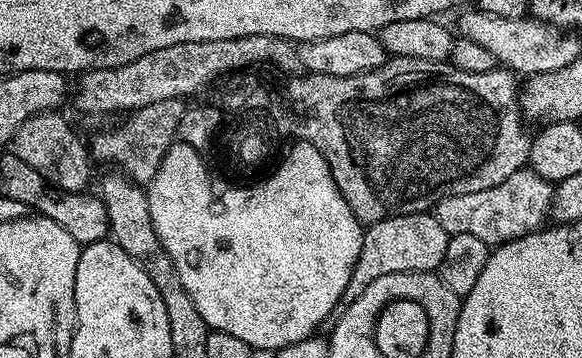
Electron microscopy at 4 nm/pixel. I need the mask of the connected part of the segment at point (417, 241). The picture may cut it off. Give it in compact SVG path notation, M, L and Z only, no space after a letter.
M435 213L399 214L393 218L383 218L381 222L373 222L364 230L364 239L358 260L354 264L354 272L350 276L350 284L346 284L343 303L348 305L366 289L366 284L378 280L378 276L386 276L390 272L439 271L442 256L446 256L446 244L449 235L442 224L438 224Z

